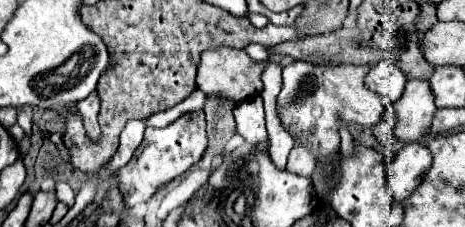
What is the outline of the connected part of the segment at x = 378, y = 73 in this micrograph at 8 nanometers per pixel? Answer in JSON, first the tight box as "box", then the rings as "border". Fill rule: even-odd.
{"box":[365,60,407,104],"border":[[[381,60],[375,64],[369,74],[365,76],[365,86],[371,92],[377,92],[385,104],[393,104],[403,94],[407,78],[403,72],[389,60]]]}

